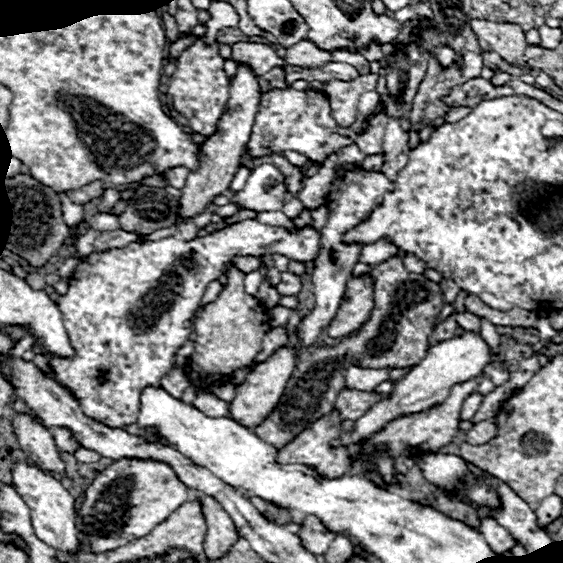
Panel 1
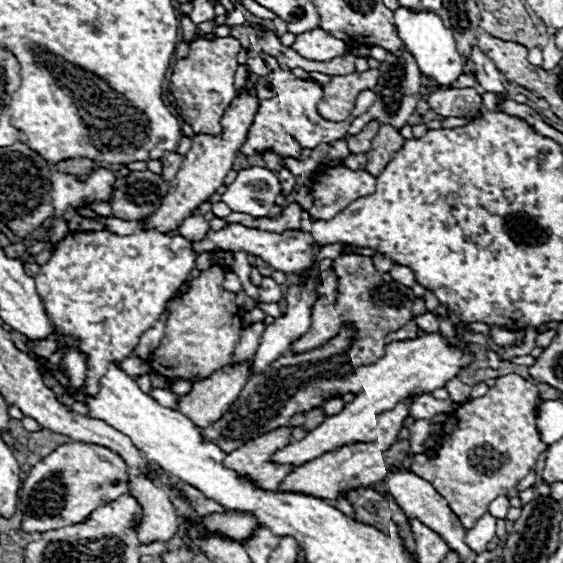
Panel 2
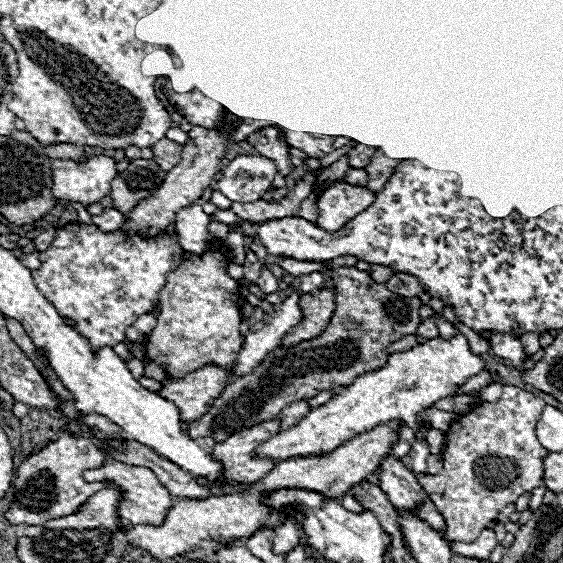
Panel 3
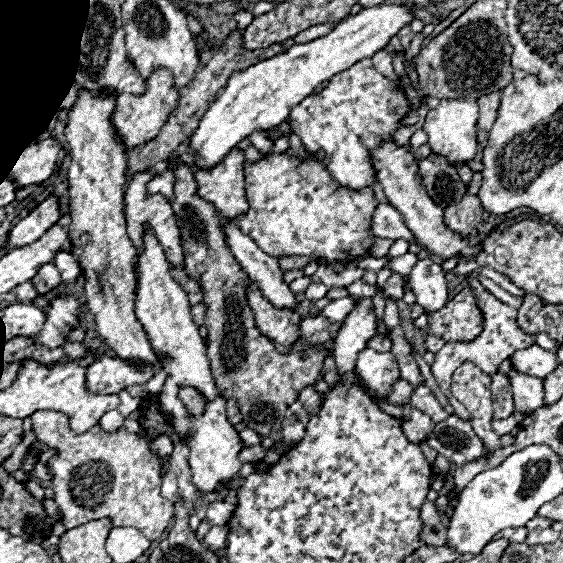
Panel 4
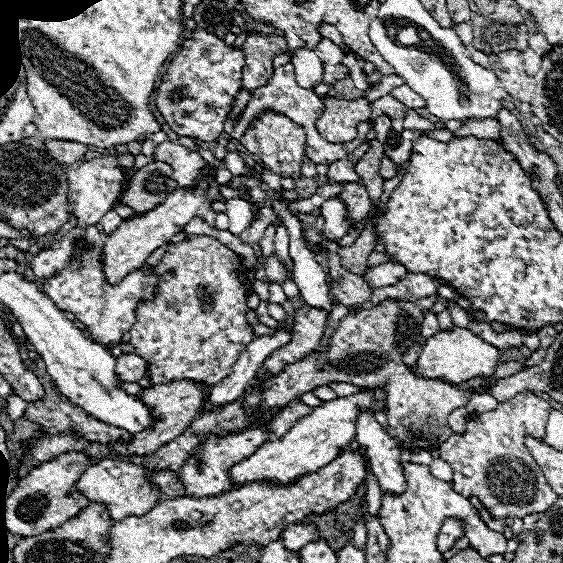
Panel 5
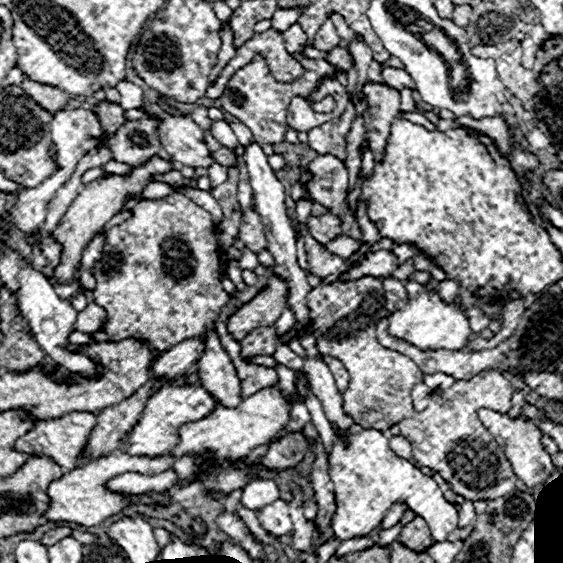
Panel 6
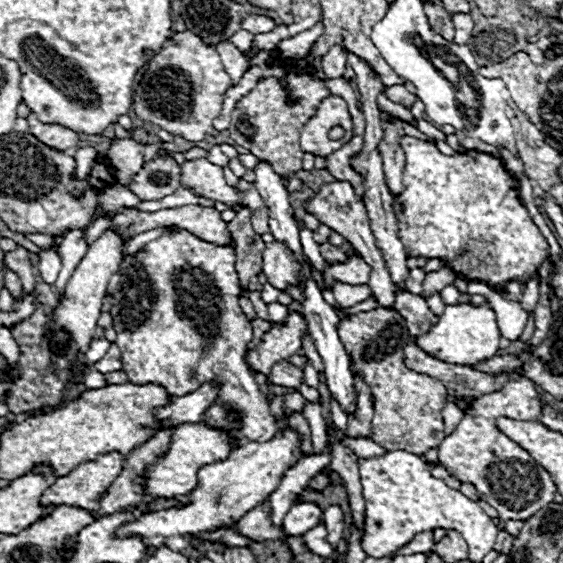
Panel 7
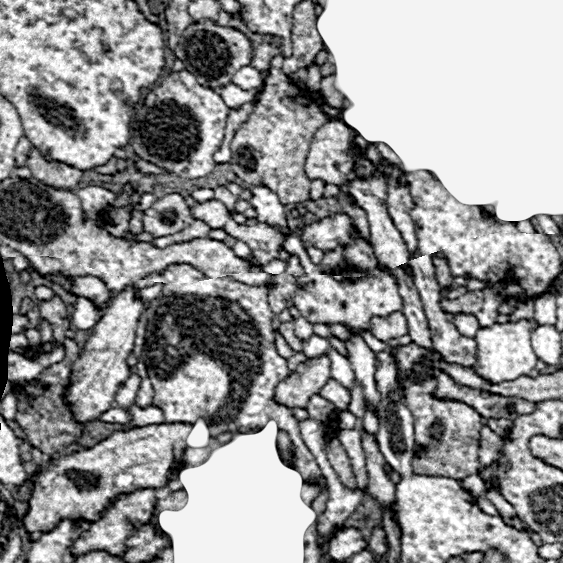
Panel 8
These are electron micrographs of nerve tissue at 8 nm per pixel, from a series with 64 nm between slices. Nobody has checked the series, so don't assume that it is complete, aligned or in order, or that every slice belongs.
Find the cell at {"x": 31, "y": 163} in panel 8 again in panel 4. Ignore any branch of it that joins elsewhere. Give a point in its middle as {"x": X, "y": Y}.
{"x": 487, "y": 105}

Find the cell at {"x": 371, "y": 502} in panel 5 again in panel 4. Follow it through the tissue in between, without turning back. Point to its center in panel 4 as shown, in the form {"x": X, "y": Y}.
{"x": 62, "y": 314}

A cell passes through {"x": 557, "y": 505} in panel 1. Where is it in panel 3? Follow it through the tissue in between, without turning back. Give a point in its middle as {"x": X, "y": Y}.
{"x": 480, "y": 550}

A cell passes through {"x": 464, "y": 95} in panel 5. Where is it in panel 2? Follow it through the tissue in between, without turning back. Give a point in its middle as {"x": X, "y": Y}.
{"x": 426, "y": 37}

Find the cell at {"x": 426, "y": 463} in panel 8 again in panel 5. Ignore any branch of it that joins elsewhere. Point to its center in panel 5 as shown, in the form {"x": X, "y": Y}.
{"x": 366, "y": 350}

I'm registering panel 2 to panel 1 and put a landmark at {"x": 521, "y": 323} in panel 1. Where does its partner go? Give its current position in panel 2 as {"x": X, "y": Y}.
{"x": 484, "y": 339}

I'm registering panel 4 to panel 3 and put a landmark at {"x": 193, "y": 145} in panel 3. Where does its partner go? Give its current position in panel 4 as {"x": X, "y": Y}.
{"x": 468, "y": 241}

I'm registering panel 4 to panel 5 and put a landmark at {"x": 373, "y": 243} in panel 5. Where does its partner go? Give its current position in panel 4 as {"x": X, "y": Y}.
{"x": 345, "y": 395}

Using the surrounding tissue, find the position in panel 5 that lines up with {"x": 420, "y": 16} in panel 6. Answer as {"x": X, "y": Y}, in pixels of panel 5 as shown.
{"x": 419, "y": 31}

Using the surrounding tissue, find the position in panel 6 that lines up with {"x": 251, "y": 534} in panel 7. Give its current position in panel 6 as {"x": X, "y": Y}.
{"x": 212, "y": 501}

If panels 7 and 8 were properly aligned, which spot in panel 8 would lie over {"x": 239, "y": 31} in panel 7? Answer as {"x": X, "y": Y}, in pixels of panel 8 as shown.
{"x": 238, "y": 66}

